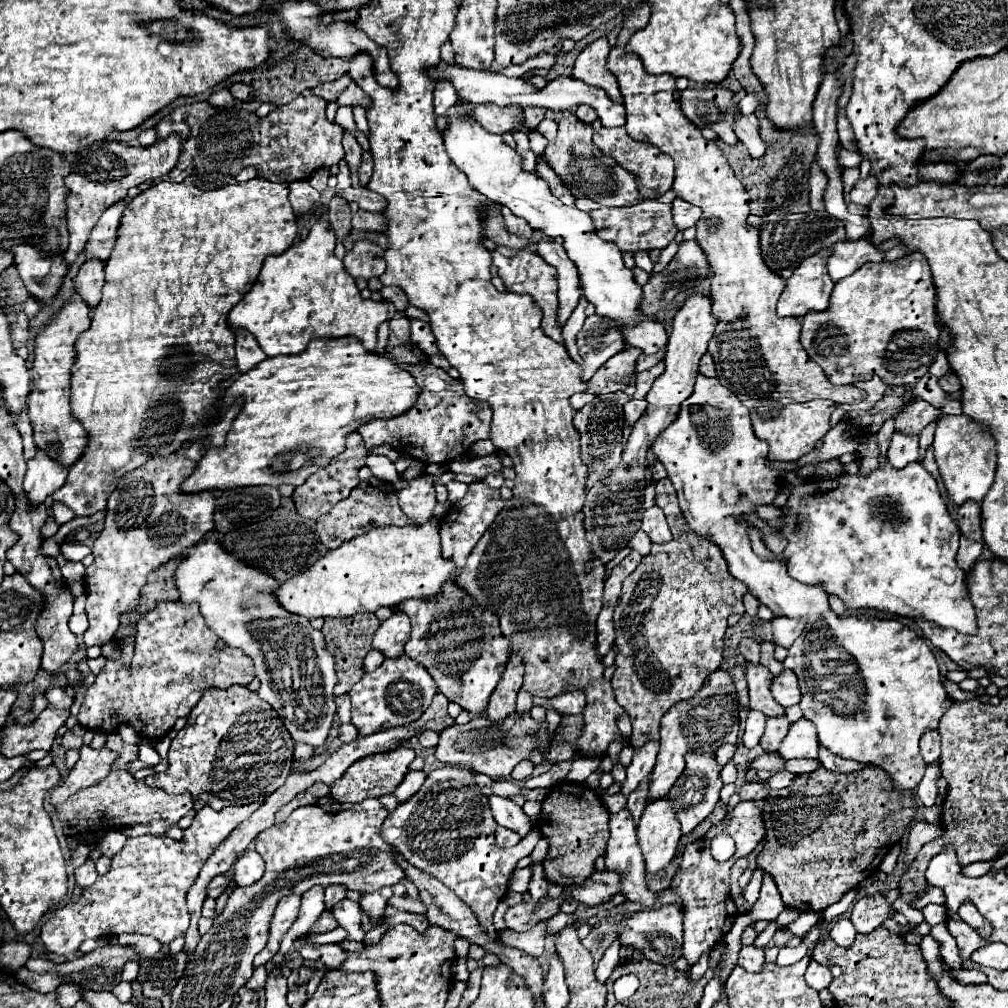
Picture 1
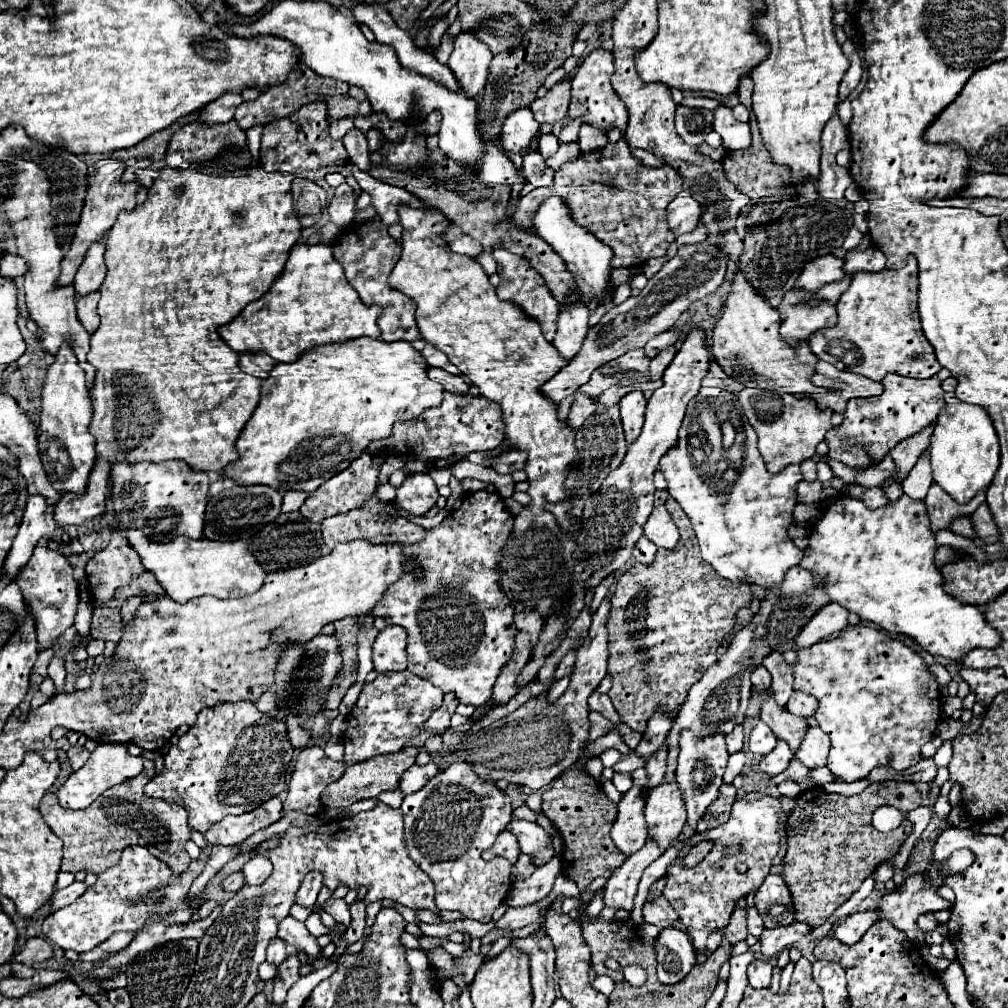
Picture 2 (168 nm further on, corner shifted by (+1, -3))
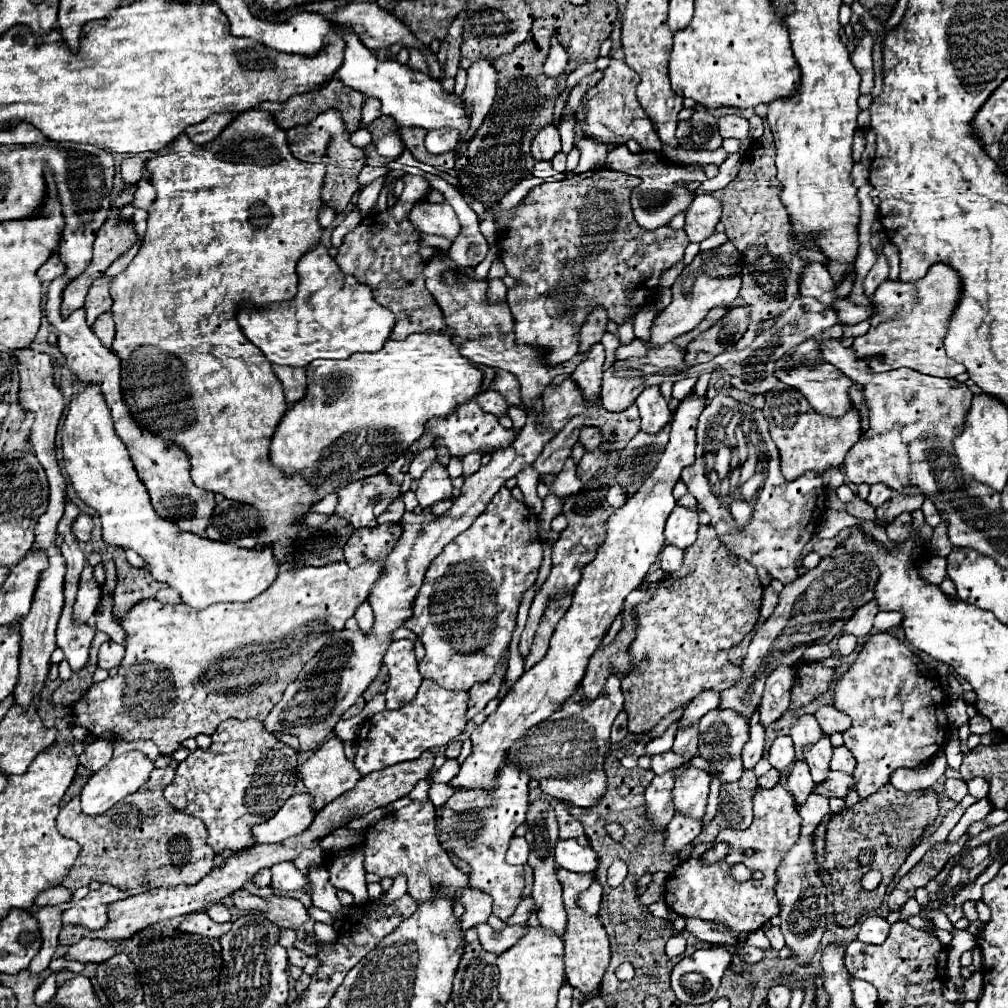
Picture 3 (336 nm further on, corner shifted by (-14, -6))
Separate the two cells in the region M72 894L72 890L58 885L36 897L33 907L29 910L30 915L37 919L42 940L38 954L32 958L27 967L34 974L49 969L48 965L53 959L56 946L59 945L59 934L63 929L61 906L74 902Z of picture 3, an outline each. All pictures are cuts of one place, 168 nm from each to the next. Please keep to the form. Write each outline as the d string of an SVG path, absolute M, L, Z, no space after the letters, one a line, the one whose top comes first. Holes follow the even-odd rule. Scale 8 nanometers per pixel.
M58 885L54 888L50 888L46 891L43 891L42 894L39 895L39 897L36 897L36 899L34 900L34 905L32 908L30 908L29 912L37 910L44 905L70 905L70 903L74 902L72 894L72 890L69 890L61 885Z
M44 905L30 912L30 915L37 919L42 940L38 954L27 967L34 974L49 969L48 965L53 959L56 946L59 945L59 934L63 929L62 912L63 909L59 905Z

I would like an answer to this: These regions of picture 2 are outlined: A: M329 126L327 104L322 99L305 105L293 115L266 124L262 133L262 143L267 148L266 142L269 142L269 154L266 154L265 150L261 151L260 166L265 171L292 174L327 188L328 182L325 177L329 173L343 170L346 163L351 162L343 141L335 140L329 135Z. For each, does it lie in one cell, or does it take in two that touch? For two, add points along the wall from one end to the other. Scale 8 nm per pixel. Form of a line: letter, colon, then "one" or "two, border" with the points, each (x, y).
A: one

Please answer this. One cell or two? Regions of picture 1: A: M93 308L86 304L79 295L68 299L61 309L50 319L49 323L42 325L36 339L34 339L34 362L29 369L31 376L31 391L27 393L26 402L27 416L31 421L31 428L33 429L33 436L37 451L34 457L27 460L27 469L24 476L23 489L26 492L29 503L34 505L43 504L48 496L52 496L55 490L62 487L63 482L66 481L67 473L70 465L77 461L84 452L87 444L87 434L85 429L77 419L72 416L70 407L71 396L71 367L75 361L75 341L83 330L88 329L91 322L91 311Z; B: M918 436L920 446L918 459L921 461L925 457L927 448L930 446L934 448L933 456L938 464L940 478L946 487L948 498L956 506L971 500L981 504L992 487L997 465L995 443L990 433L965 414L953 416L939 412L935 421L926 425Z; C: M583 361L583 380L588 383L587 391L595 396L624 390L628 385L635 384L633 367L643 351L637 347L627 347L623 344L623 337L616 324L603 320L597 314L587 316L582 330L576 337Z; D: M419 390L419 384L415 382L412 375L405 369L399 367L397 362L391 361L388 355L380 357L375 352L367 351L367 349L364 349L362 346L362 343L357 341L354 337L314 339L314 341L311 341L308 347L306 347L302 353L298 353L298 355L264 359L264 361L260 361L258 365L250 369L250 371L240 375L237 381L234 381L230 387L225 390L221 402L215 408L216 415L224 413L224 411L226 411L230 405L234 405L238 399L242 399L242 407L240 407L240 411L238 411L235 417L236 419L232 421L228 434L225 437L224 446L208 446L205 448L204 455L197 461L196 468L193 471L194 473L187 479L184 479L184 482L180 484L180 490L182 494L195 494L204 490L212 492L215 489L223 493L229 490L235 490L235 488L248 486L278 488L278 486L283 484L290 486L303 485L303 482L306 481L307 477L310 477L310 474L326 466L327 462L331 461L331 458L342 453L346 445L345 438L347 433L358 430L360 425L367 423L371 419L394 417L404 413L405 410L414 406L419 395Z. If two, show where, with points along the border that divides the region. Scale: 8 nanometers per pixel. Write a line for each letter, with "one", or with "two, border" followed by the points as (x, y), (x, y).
A: two, border (37, 449), (41, 448), (50, 456), (69, 467)
B: two, border (945, 415), (935, 424), (932, 445)
C: two, border (625, 348), (610, 356), (587, 382)
D: one

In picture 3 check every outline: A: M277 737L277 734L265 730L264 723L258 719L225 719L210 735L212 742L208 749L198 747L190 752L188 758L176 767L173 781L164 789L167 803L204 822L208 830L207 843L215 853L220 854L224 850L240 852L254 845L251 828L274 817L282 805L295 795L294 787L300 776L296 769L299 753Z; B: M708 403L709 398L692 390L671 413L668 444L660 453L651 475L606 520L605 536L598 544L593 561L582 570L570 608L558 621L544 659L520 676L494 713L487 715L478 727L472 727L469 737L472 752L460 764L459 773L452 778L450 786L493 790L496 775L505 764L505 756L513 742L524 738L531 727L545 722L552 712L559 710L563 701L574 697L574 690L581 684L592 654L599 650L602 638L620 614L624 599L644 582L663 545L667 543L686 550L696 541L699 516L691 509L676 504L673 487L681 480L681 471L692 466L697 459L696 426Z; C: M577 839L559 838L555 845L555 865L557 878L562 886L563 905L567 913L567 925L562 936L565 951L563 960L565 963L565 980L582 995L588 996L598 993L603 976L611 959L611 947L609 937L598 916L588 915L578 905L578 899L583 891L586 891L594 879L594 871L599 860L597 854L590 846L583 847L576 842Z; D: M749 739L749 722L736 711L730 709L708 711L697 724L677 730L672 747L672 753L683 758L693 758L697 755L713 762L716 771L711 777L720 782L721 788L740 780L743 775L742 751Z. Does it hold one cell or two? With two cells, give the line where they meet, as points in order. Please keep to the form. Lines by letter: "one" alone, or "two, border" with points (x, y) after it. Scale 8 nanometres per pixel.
A: one
B: two, border (676, 504), (667, 516), (664, 524), (663, 534), (666, 542)
C: two, border (557, 868), (564, 868), (577, 873), (593, 874)
D: two, border (697, 724), (698, 742), (696, 752), (698, 754)

